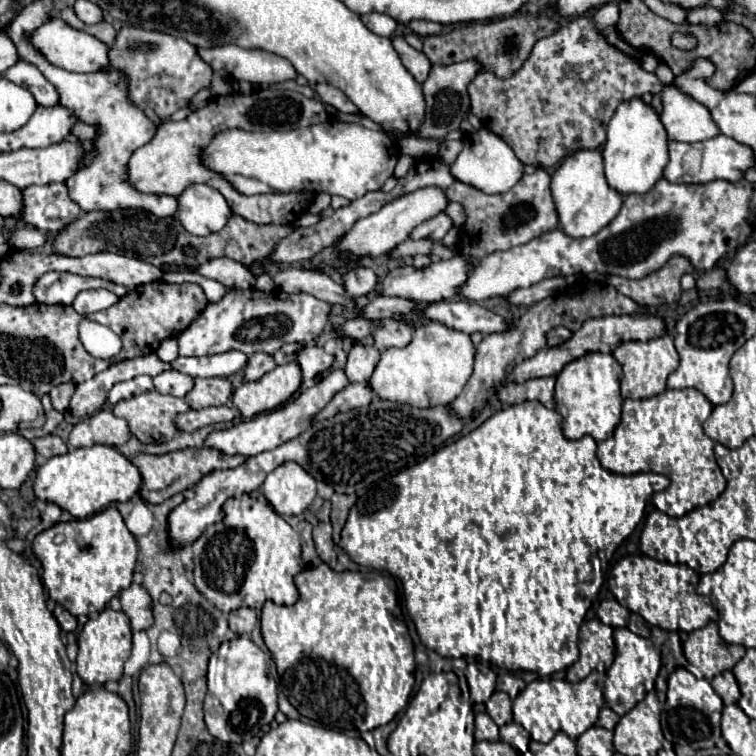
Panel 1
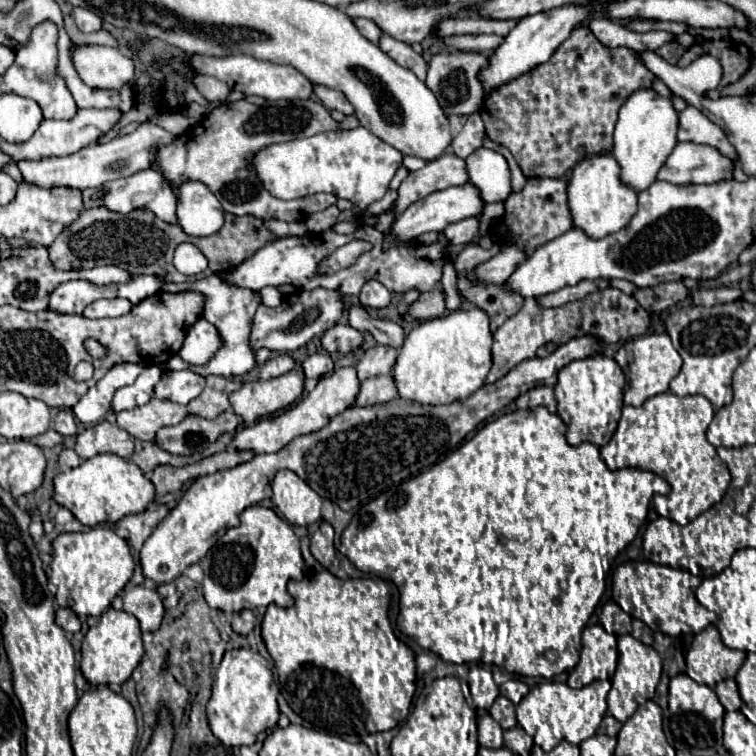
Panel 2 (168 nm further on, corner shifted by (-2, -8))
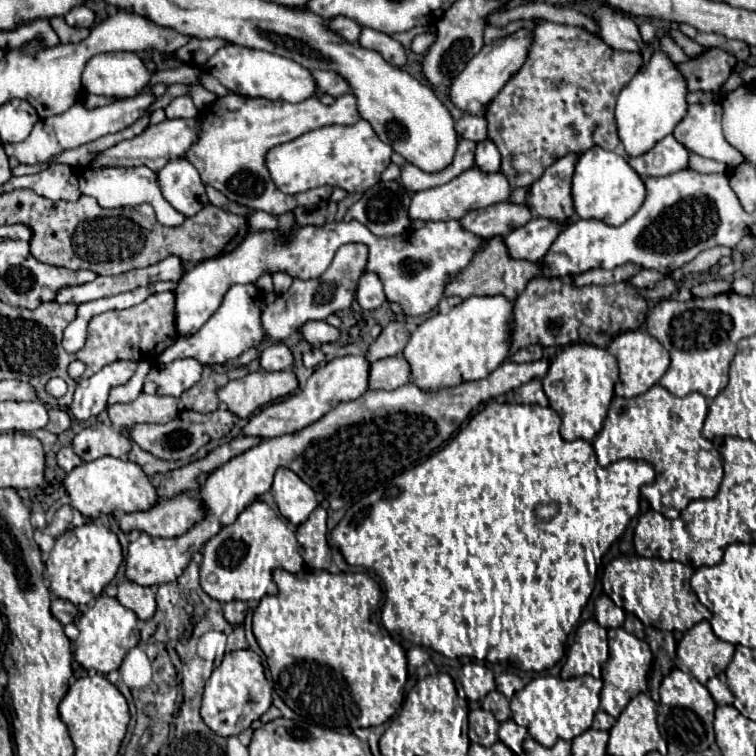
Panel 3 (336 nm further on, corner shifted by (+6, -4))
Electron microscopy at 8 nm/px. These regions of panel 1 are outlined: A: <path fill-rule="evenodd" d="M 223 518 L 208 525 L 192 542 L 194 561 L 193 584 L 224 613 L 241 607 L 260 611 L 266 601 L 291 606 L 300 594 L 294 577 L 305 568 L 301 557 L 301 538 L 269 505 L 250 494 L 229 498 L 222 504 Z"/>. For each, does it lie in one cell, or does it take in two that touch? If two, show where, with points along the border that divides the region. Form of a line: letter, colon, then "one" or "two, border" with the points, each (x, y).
A: one

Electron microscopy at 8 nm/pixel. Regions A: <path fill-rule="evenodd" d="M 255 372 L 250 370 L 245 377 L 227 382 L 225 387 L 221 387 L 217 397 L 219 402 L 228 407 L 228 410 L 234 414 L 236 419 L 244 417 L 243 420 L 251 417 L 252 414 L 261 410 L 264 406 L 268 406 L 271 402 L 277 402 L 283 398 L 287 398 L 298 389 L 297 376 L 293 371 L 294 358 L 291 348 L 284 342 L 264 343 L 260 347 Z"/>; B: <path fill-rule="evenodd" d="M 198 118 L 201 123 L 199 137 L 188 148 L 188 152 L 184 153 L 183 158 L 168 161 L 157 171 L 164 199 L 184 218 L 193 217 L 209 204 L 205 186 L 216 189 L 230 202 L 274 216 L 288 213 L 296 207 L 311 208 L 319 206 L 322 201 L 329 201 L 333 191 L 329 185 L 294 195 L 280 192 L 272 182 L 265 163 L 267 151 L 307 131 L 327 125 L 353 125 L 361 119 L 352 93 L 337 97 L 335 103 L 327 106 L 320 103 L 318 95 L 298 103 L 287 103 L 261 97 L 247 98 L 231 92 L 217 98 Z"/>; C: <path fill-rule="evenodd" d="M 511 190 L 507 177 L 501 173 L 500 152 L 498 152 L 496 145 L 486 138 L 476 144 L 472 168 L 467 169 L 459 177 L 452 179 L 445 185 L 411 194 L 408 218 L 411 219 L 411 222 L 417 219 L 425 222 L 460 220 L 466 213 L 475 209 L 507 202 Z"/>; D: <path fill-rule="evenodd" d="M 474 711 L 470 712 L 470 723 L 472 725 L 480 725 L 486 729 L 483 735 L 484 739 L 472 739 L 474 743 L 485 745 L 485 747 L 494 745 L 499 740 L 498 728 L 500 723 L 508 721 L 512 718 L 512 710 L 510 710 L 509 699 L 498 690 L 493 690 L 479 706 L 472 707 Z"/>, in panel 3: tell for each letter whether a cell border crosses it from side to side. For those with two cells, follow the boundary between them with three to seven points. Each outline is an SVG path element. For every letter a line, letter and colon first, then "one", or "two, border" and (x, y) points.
A: two, border (256, 368), (269, 371), (284, 368), (292, 369)
B: two, border (182, 158), (185, 158), (196, 169), (205, 185)
C: two, border (473, 166), (482, 172), (500, 172)
D: two, border (479, 707), (487, 710), (500, 722)

